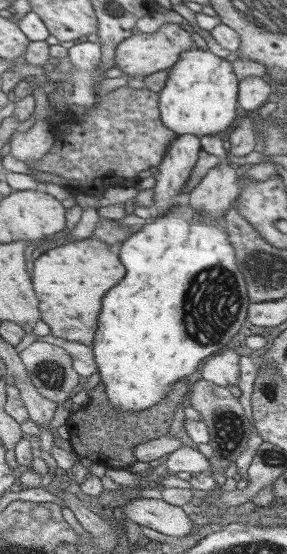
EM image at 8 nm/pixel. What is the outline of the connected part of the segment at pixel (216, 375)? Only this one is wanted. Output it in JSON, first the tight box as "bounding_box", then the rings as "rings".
{"bounding_box":[201,350,240,386],"rings":[[[226,350],[220,356],[213,356],[203,366],[201,378],[222,386],[238,384],[240,376],[240,354],[236,350]]]}

